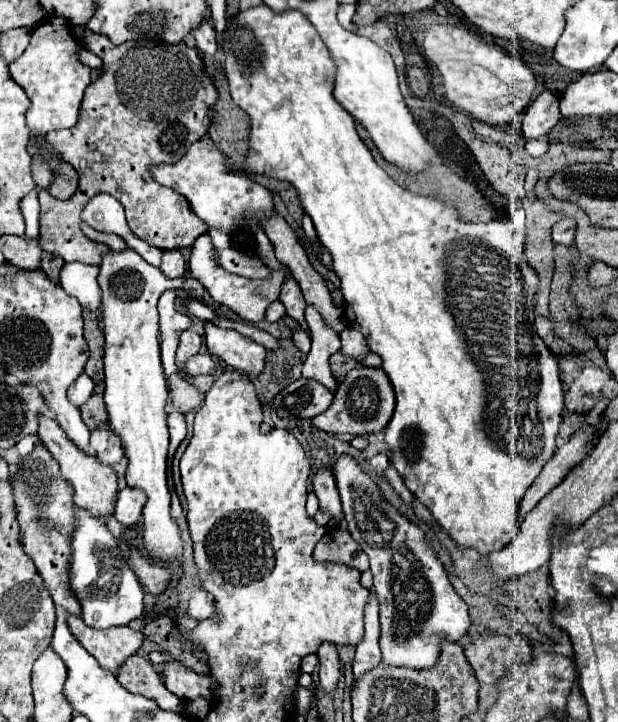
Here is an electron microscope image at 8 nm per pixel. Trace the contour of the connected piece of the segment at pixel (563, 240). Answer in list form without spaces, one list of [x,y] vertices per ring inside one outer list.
[[[565,218],[565,220],[557,222],[553,226],[553,242],[555,244],[563,244],[563,246],[571,246],[573,240],[575,240],[575,230],[577,230],[575,220]]]

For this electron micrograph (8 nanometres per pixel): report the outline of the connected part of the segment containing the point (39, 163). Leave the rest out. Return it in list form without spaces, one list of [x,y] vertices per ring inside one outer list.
[[[33,154],[33,178],[35,178],[37,186],[43,188],[43,190],[47,190],[51,178],[53,178],[49,166],[47,166],[39,156],[35,156],[35,154]]]

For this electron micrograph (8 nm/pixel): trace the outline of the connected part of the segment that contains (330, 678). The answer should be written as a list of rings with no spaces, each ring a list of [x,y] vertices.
[[[323,642],[317,650],[319,656],[319,686],[331,694],[337,688],[339,680],[339,656],[337,656],[337,646],[331,646],[331,642]]]

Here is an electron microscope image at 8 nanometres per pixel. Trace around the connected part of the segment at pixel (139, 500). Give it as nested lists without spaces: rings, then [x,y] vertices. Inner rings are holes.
[[[131,486],[123,488],[119,492],[115,518],[123,526],[135,526],[141,520],[141,512],[143,512],[143,494],[139,494],[139,490],[131,490]]]

